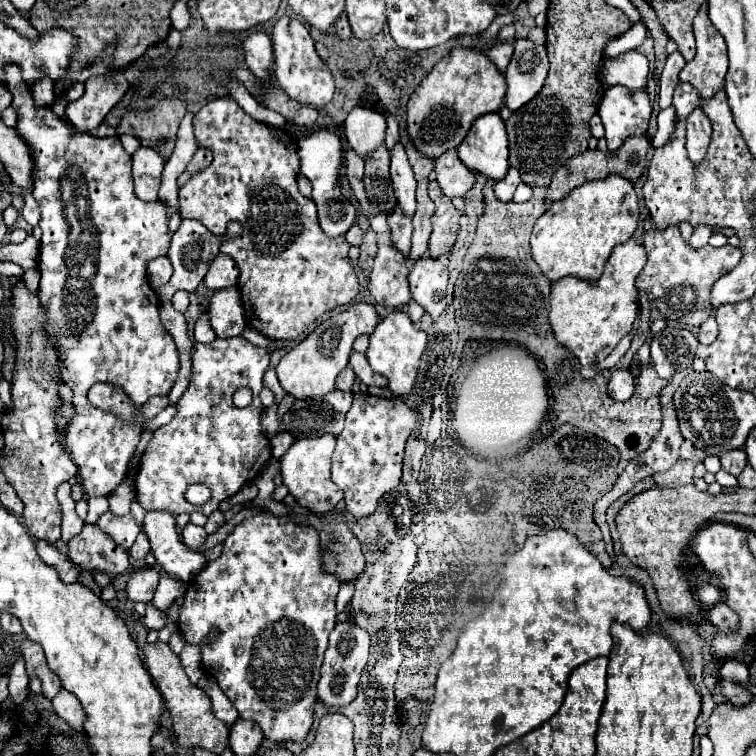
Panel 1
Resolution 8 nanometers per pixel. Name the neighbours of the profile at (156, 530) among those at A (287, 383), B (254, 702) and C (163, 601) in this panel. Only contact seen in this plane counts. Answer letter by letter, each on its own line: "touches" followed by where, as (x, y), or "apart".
A: apart
B: touches (197, 572)
C: touches (174, 577)

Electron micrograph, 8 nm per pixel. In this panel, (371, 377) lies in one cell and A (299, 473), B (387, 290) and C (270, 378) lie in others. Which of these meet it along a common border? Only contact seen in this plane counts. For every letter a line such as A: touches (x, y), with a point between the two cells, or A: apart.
A: apart
B: apart
C: apart

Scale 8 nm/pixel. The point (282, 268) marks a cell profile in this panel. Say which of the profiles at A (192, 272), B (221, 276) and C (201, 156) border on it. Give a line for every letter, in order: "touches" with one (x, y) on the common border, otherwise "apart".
A: touches (221, 234)
B: touches (235, 263)
C: touches (203, 170)

